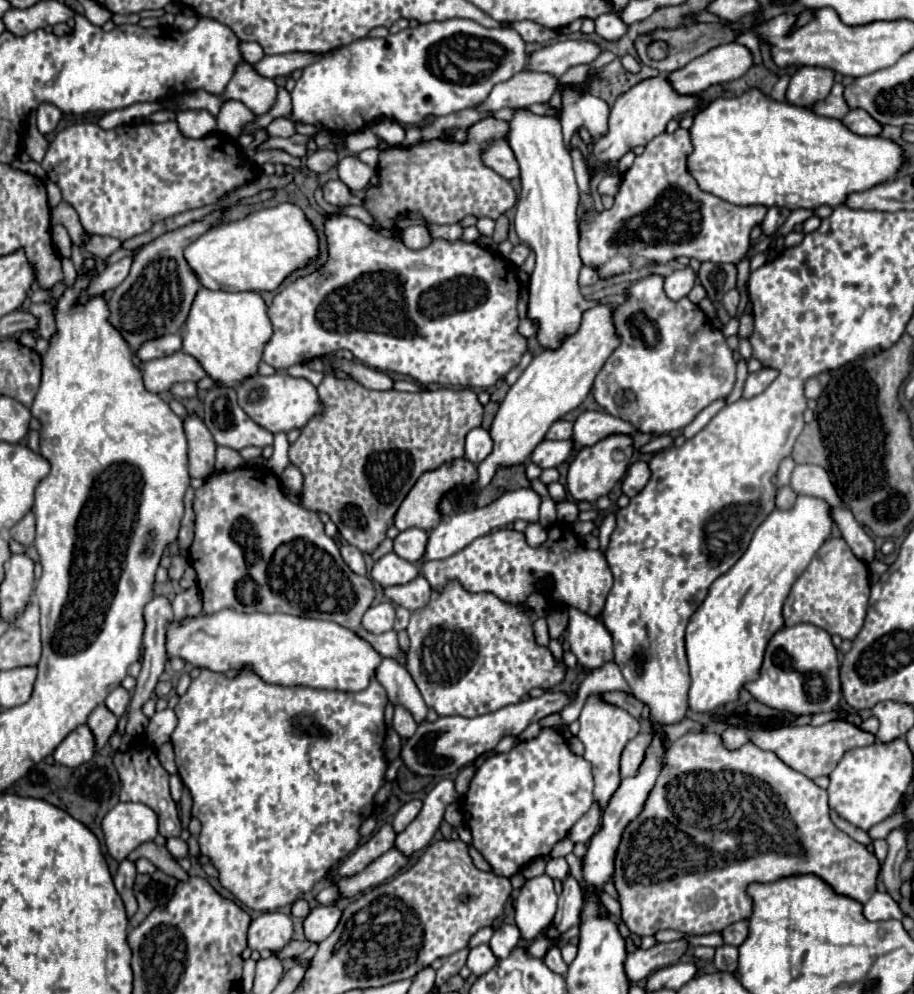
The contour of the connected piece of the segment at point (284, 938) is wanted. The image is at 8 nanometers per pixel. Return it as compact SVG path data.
M265 912L255 918L247 932L247 942L251 950L281 950L293 936L293 922L287 914L281 912Z

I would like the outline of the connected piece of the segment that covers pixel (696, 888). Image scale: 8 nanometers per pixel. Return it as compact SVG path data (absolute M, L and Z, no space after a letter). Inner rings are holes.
M687 732L685 736L675 740L671 744L671 748L667 750L665 764L659 772L659 778L657 778L653 790L649 792L649 796L645 800L645 806L643 806L641 814L635 820L631 820L631 824L627 824L627 828L623 832L623 838L621 838L621 844L617 848L617 856L615 856L613 884L615 884L615 890L619 894L621 918L633 934L637 934L637 936L655 936L659 930L669 928L669 930L677 930L677 932L683 932L683 934L697 936L697 934L707 934L707 932L721 932L723 928L727 928L727 924L747 920L751 916L751 908L753 908L753 900L751 900L751 896L747 896L747 886L753 884L753 882L765 884L765 882L775 882L775 880L789 878L793 874L795 876L815 874L823 882L827 882L837 894L849 896L849 898L865 904L875 892L877 872L879 872L877 858L873 854L869 854L869 850L865 846L855 842L851 836L841 832L831 822L827 792L823 788L819 788L811 778L803 776L801 772L795 772L777 754L757 748L753 742L743 744L743 748L729 750L723 744L719 734L713 734L713 732Z

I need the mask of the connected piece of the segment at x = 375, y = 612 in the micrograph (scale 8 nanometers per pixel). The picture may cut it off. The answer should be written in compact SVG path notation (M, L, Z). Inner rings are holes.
M381 602L371 606L363 616L363 628L373 634L383 634L393 628L395 608L389 602Z

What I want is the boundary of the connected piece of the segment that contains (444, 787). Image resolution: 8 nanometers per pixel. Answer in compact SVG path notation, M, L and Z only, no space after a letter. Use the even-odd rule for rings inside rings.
M447 778L437 782L437 786L423 800L423 808L419 816L403 832L397 834L395 848L403 852L403 856L411 856L413 852L419 852L421 848L425 848L431 842L433 834L437 832L447 804L455 802L457 798L459 794L455 790L453 780Z

